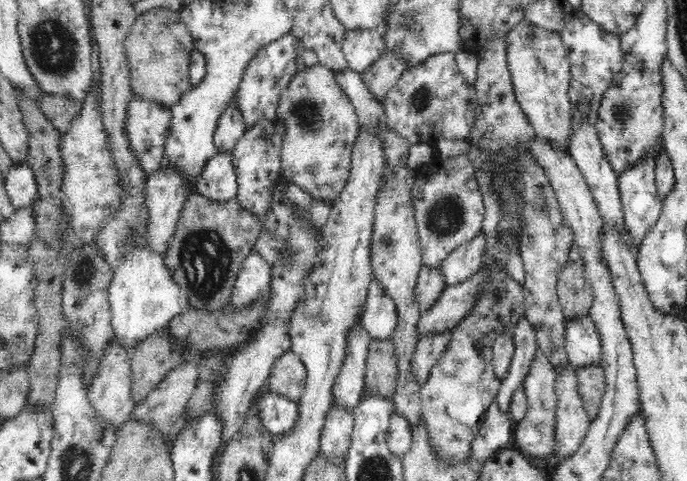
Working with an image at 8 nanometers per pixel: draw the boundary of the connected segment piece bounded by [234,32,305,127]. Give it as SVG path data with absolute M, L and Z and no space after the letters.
M286 33L278 40L268 46L262 47L256 56L248 63L243 74L239 90L236 92L236 105L244 117L246 126L252 126L260 119L276 121L277 104L279 103L280 93L298 74L296 62L301 58L304 47L300 45L299 40L294 38L292 33Z

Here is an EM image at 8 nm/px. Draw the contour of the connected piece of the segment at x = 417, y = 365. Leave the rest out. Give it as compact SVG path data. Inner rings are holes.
M452 330L442 334L428 334L428 336L420 338L411 362L412 374L417 378L420 386L426 382L430 376L430 370L446 352L451 332Z

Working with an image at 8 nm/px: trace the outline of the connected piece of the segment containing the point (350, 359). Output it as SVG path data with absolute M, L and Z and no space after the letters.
M361 322L348 332L348 352L332 388L332 403L346 409L355 409L365 387L368 346L372 339Z

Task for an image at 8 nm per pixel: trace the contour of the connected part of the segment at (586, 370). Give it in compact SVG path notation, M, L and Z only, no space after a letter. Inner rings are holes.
M601 365L576 368L578 392L583 400L587 414L594 420L605 393L605 372Z

